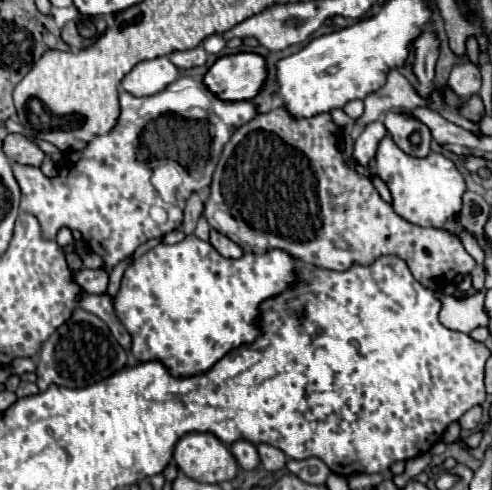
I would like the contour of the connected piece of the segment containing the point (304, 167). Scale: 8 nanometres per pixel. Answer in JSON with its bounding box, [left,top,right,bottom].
[204,107,476,291]

